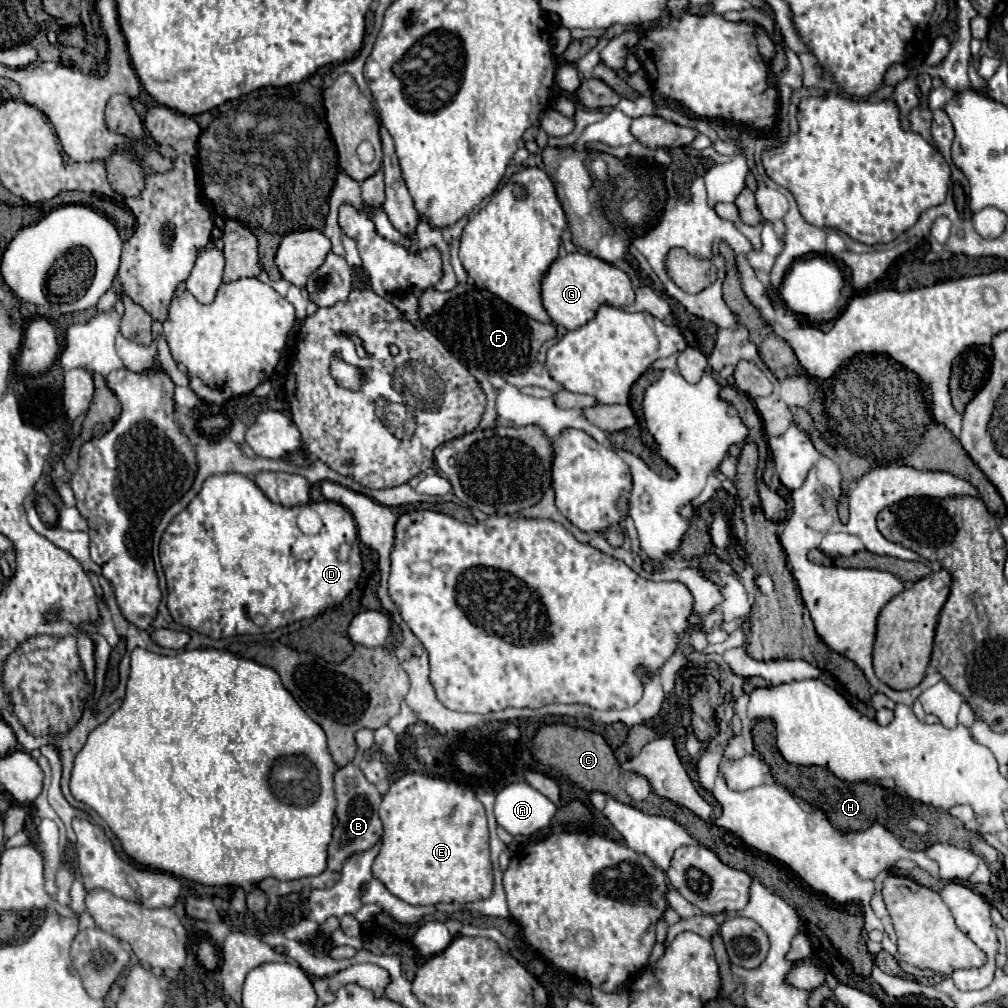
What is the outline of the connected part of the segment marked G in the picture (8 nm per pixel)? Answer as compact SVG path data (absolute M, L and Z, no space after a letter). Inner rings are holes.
M580 250L558 256L542 278L542 304L552 322L564 326L566 330L574 330L586 324L604 302L622 308L628 306L632 300L634 290L630 278L622 270L596 256L582 254Z

